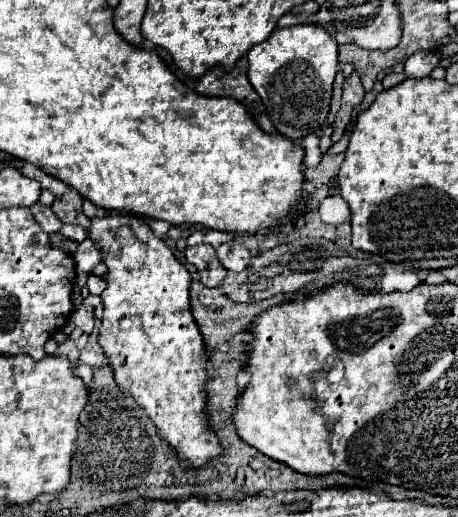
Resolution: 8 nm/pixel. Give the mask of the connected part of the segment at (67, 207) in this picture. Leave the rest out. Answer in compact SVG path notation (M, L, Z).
M67 188L67 192L63 196L55 198L51 210L53 210L53 214L61 222L65 222L65 224L79 224L79 226L83 226L87 230L89 224L91 224L91 220L83 214L81 204L83 204L81 194L75 188Z

